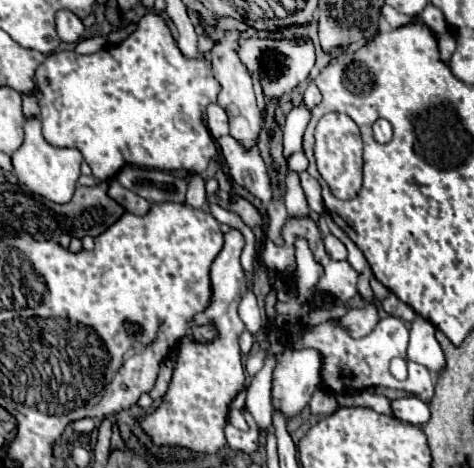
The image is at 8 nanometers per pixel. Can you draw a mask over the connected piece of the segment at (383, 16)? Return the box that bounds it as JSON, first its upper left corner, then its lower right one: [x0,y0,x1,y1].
[378,4,412,31]

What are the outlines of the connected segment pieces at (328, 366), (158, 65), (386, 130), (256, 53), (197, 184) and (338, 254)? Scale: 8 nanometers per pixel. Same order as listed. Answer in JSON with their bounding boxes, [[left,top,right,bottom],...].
[[286,317,434,401],[36,13,220,181],[374,119,392,143],[238,41,314,97],[186,175,206,209],[324,233,346,261]]

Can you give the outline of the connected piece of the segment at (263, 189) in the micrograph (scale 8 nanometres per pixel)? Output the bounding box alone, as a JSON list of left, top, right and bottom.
[218,135,272,203]

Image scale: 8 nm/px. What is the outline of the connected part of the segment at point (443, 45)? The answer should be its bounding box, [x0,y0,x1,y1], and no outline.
[436,31,456,63]

